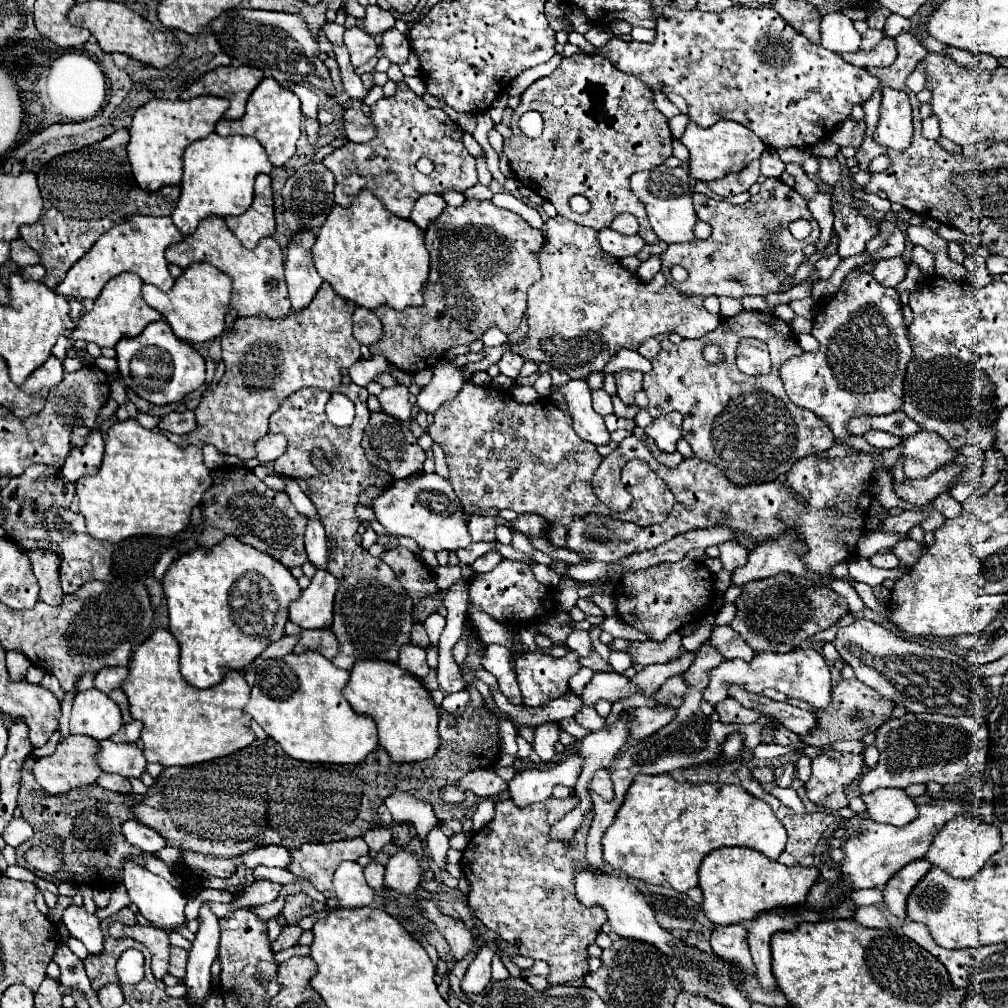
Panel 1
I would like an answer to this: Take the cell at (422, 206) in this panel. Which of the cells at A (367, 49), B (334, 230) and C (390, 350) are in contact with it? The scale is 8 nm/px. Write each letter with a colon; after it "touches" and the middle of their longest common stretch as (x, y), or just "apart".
A: apart
B: touches (416, 224)
C: touches (436, 218)

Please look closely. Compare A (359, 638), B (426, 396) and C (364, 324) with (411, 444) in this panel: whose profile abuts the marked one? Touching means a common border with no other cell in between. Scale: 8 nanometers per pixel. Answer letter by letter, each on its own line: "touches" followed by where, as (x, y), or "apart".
A: touches (363, 449)
B: apart
C: apart

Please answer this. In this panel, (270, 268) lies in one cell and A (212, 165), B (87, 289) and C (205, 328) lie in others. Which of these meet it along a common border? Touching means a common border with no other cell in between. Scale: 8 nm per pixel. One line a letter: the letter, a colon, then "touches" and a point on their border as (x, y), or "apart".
A: touches (202, 220)
B: touches (169, 246)
C: touches (221, 272)

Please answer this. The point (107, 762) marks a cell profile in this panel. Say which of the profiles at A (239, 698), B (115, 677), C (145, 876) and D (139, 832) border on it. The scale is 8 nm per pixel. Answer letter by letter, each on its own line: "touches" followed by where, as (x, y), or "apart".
A: touches (144, 757)
B: apart
C: apart
D: apart

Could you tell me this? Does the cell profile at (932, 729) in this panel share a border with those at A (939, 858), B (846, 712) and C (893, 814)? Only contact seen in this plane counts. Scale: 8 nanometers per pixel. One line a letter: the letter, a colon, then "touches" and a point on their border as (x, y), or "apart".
A: apart
B: touches (882, 724)
C: touches (883, 787)

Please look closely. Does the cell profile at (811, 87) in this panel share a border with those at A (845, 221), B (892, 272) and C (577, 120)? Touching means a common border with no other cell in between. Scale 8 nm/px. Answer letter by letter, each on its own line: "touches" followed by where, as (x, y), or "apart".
A: apart
B: apart
C: touches (625, 72)

